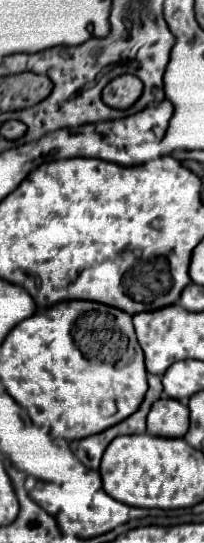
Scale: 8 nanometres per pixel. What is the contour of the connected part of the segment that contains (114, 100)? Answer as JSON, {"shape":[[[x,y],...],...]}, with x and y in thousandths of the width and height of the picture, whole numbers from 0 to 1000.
{"shape":[[[613,136],[564,144],[525,162],[505,166],[505,188],[564,203],[623,203],[681,184],[681,173],[701,169],[701,151],[681,144]]]}

